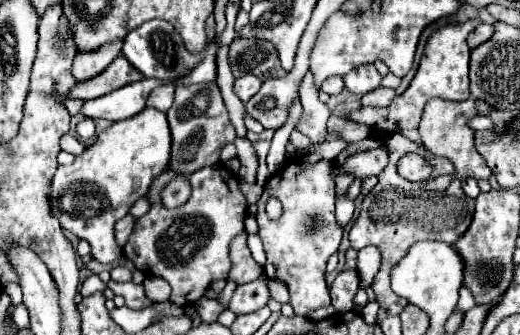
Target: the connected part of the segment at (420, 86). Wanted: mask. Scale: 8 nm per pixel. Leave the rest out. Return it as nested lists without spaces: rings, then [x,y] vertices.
[[[467,21],[467,23],[451,23],[451,25],[443,25],[439,27],[435,33],[429,35],[425,51],[423,51],[423,59],[419,63],[419,69],[409,85],[409,89],[395,97],[395,101],[387,107],[387,109],[379,109],[379,107],[361,107],[359,111],[353,111],[349,115],[349,119],[357,121],[357,123],[365,123],[369,125],[379,137],[387,137],[393,131],[405,131],[405,129],[413,129],[419,125],[421,113],[425,103],[431,97],[441,97],[441,99],[449,99],[449,101],[465,101],[469,99],[469,89],[467,89],[467,73],[469,73],[469,45],[467,45],[467,35],[471,29],[475,29],[481,21]]]

